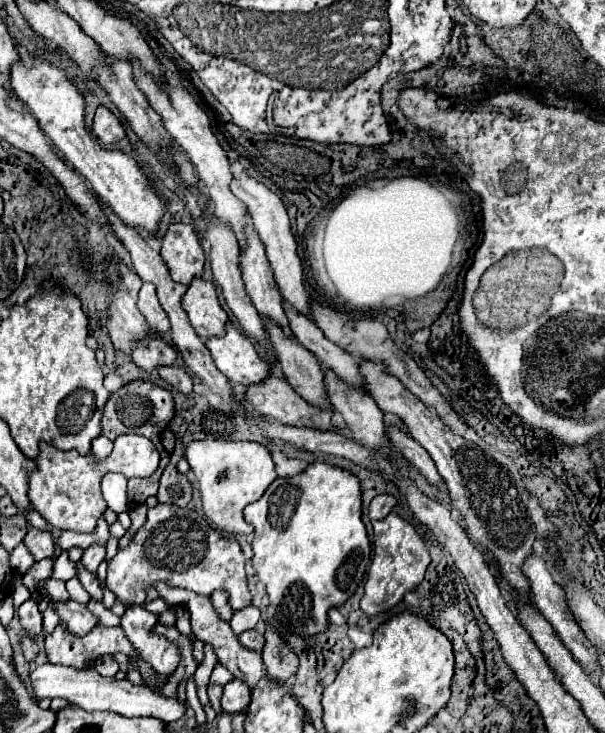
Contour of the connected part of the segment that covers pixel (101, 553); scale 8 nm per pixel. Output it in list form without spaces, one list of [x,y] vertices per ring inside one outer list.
[[[90,546],[84,550],[84,556],[81,558],[81,562],[86,566],[90,572],[96,572],[100,563],[106,556],[106,548],[104,546]]]

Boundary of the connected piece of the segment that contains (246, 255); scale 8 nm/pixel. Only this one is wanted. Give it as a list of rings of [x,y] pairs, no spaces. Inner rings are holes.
[[[252,224],[246,226],[246,236],[248,236],[248,248],[246,252],[240,254],[240,264],[242,264],[242,278],[252,298],[252,304],[260,316],[278,324],[288,338],[294,338],[290,322],[282,308],[284,300],[278,292],[278,286],[274,284],[270,264],[266,264],[266,254],[262,252],[262,242],[258,240],[258,234],[254,232]]]

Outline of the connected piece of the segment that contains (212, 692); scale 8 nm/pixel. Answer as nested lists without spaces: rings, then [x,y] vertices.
[[[213,685],[213,687],[209,687],[207,693],[211,706],[213,707],[213,709],[217,714],[220,714],[222,712],[220,699],[223,693],[223,687],[218,685]]]

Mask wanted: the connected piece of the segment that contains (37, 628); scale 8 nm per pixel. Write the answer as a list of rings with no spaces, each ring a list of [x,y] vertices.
[[[30,598],[26,600],[20,608],[18,608],[18,616],[20,616],[20,624],[22,624],[22,630],[36,638],[42,634],[42,614],[38,610],[38,604]]]

